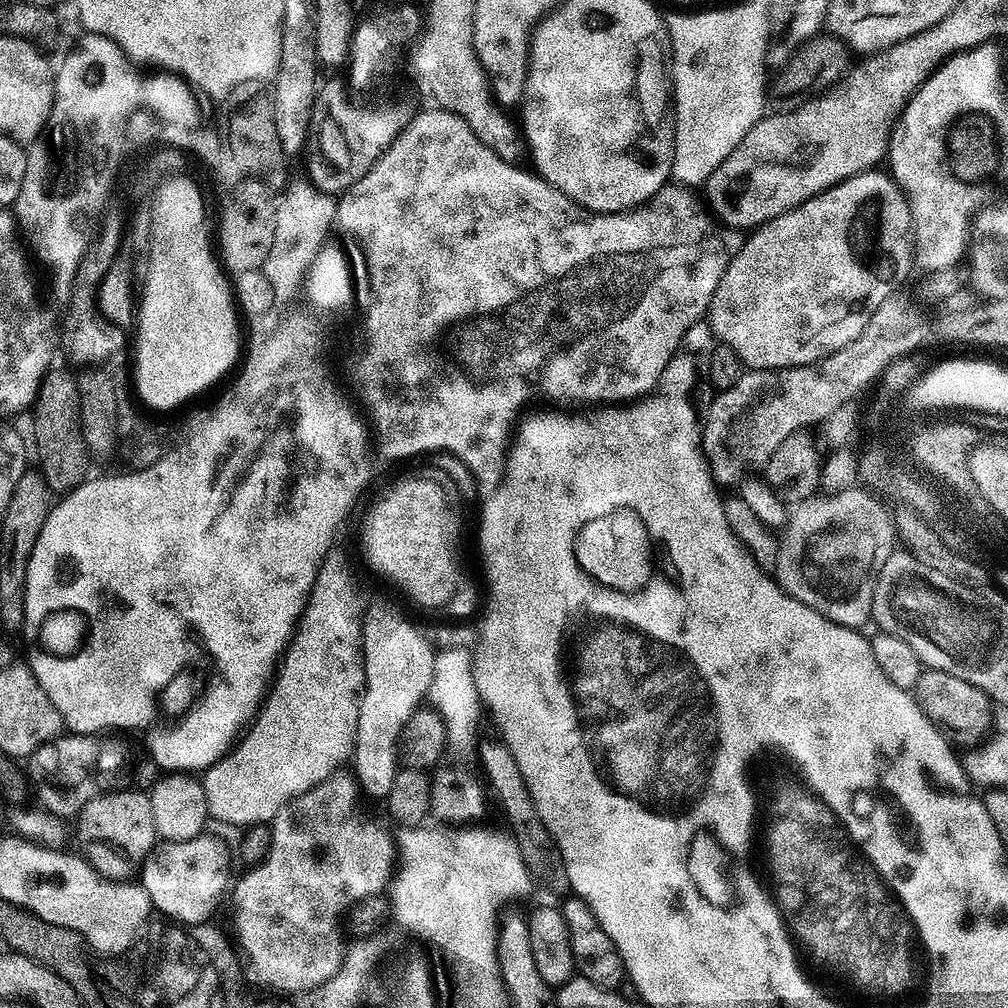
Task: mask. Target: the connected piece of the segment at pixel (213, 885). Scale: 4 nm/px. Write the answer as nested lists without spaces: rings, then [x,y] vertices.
[[[201,834],[186,842],[157,843],[138,872],[139,883],[150,894],[153,909],[184,926],[211,921],[212,911],[220,904],[220,895],[230,888],[228,848],[218,837],[208,835]]]

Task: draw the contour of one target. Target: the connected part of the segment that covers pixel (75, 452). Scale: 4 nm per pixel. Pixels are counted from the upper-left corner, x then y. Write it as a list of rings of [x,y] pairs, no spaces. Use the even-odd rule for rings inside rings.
[[[59,366],[53,367],[42,378],[40,389],[36,395],[36,403],[31,409],[34,418],[34,438],[38,442],[38,471],[48,483],[48,487],[56,494],[67,494],[73,488],[78,487],[89,479],[88,459],[90,453],[86,442],[82,438],[80,429],[80,391],[76,385],[77,377],[71,376],[68,372],[63,372]]]

